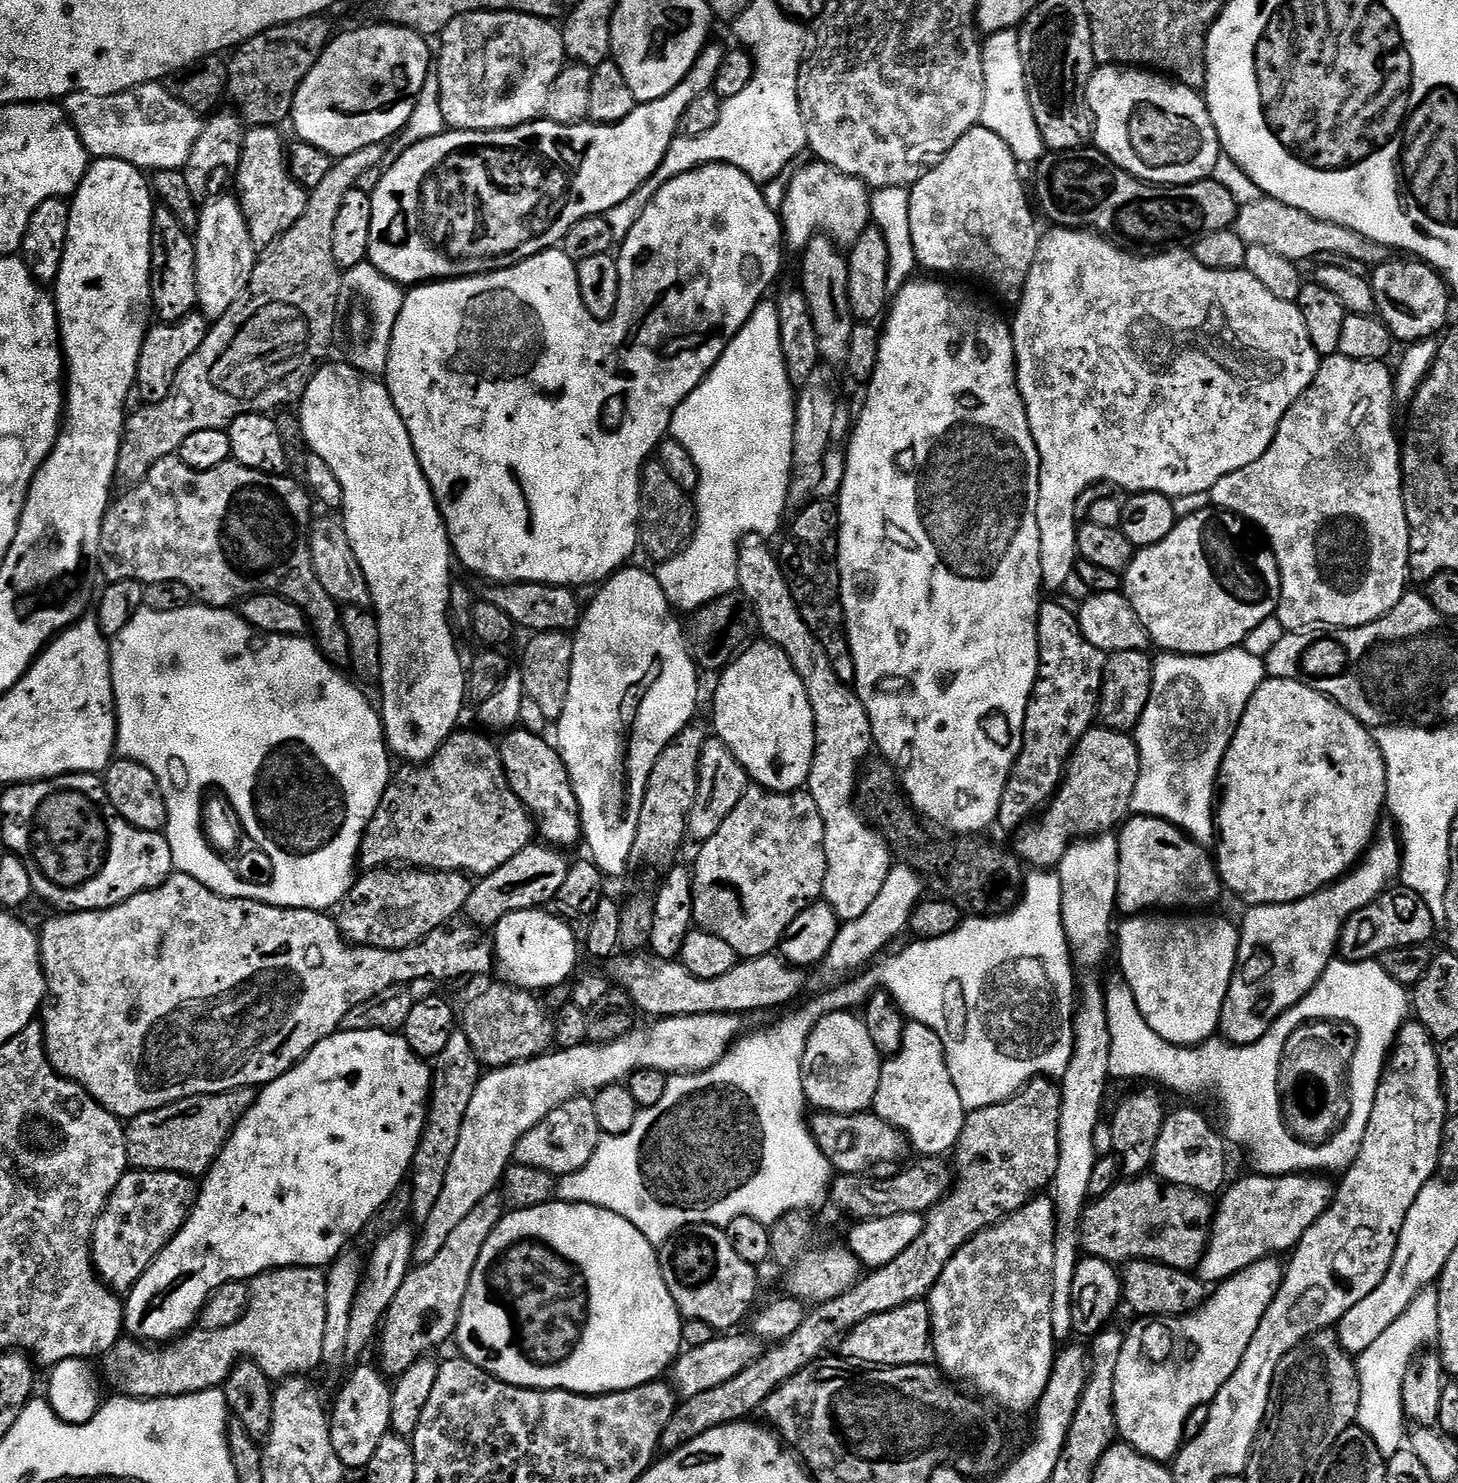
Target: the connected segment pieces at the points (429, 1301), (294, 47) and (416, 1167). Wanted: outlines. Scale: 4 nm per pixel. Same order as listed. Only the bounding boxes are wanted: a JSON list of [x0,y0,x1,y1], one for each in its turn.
[[378,1195,506,1378],[227,15,333,128],[410,1030,482,1226]]

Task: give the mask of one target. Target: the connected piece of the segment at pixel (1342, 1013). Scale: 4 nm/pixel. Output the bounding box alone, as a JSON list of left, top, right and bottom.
[1104,958,1410,1178]

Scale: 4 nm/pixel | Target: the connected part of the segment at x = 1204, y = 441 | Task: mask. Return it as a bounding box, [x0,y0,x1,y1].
[1010,226,1322,557]

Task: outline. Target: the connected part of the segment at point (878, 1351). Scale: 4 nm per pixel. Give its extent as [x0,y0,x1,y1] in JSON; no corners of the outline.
[838,1299,933,1368]

